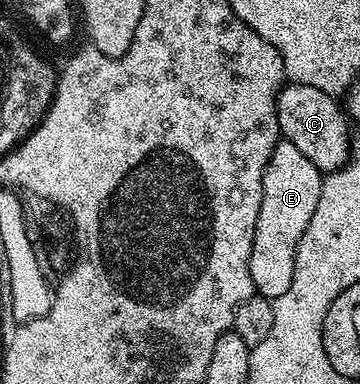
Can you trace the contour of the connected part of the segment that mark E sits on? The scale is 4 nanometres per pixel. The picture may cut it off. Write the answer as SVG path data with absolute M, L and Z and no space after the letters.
M280 139L273 147L273 155L269 155L267 170L263 176L261 187L261 211L257 211L257 227L253 235L253 251L249 255L249 271L253 275L253 283L258 296L274 299L285 295L293 283L293 267L297 247L301 243L301 235L305 235L305 227L309 227L309 219L313 219L313 211L317 211L317 199L321 199L321 187L324 174L305 155L301 155L293 143Z

